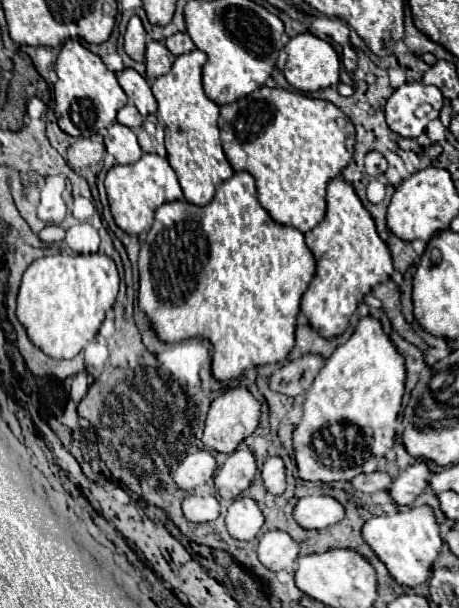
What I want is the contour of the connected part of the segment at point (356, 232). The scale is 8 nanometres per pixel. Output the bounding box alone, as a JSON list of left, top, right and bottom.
[302,177,394,337]

